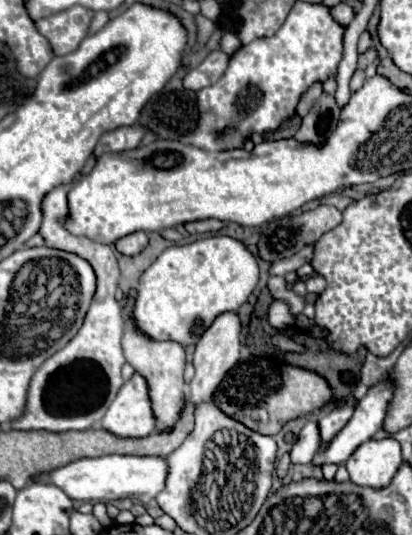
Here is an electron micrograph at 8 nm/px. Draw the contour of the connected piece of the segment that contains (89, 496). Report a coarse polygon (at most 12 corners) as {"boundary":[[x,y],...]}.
{"boundary":[[106,455],[38,473],[74,501],[148,503],[166,459]]}

